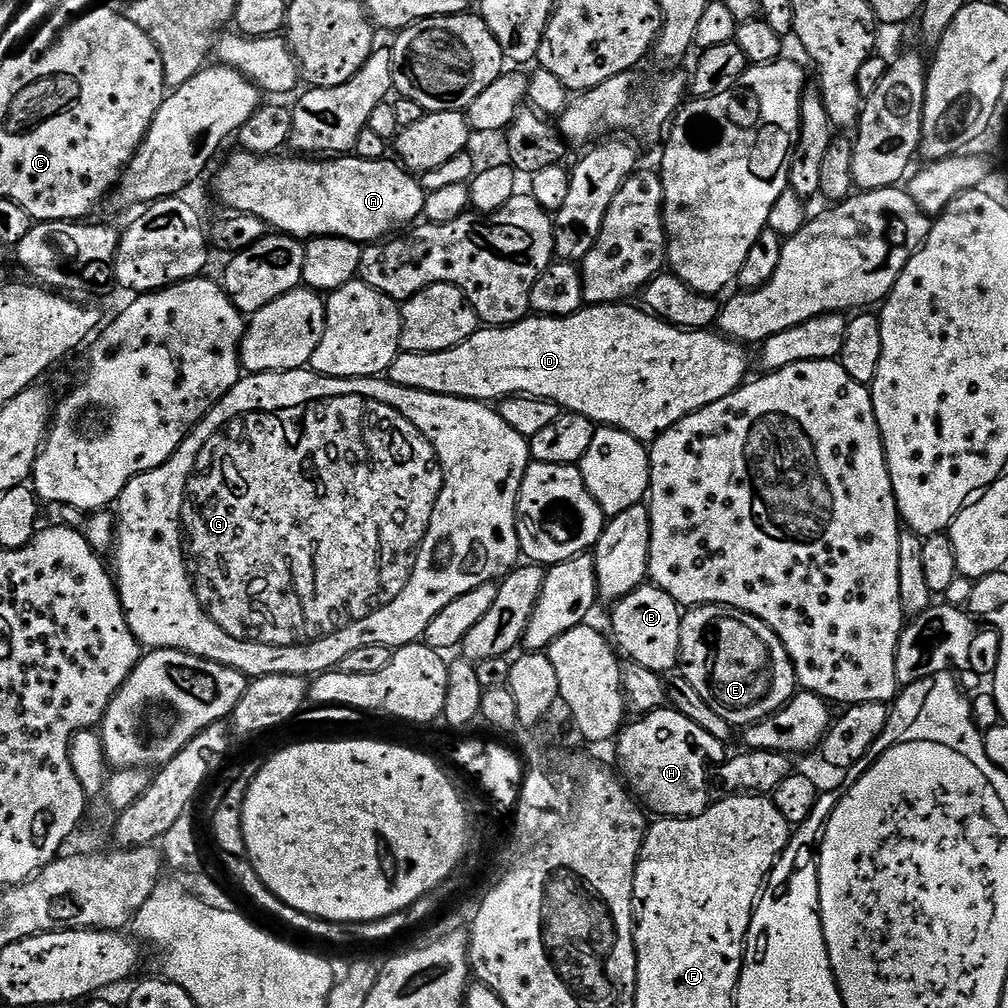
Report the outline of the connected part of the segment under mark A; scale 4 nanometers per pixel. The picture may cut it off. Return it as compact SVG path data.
M236 150L236 153L216 172L217 198L233 213L245 212L262 218L265 224L277 233L297 238L341 236L361 246L383 241L397 230L421 219L426 195L423 183L407 168L391 159L363 160L355 154L324 159L284 155L273 154L265 158L256 156L252 152Z

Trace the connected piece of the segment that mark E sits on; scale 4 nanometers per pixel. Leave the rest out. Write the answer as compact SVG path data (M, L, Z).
M701 604L699 606L692 606L681 615L680 663L678 665L678 672L679 675L686 678L686 682L690 682L690 686L694 686L694 690L698 690L698 695L706 701L706 706L710 706L710 710L714 710L714 714L718 714L718 718L722 718L726 723L733 726L756 724L759 720L764 720L767 716L774 715L780 708L785 708L798 691L796 671L792 665L792 659L786 650L786 646L782 646L778 634L774 634L774 630L770 630L770 626L766 626L766 622L762 622L756 616L751 616L749 612L743 612L737 608L728 608L725 604Z

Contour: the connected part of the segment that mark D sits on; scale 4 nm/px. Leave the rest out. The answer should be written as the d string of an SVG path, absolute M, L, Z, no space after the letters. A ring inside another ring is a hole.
M628 302L618 304L594 304L585 306L579 312L569 316L537 316L529 315L517 324L510 324L506 328L484 326L477 330L468 340L463 340L458 346L441 352L405 352L401 351L394 358L394 362L388 367L387 379L392 380L398 386L406 386L423 392L433 392L443 396L457 396L463 400L478 400L481 402L499 402L505 396L537 396L554 401L561 410L568 414L587 416L593 424L605 428L620 428L623 432L629 432L634 439L641 442L651 442L660 436L670 426L674 426L682 418L690 413L702 410L714 402L729 396L735 392L741 384L745 383L748 372L748 356L743 347L737 341L729 340L723 335L712 330L689 330L687 328L675 328L665 320L660 320L647 310L639 307L631 308Z

